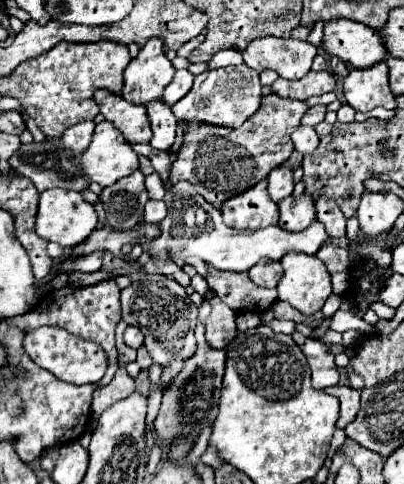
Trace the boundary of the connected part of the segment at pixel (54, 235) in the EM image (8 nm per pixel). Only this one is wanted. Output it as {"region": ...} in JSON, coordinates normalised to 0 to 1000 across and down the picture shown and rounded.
{"region":[[[121,390],[121,395],[101,399],[87,477],[111,498],[146,502],[151,510],[186,510],[200,498],[210,498],[235,469],[240,469],[240,440],[230,432],[230,424],[215,419],[191,395]]]}

